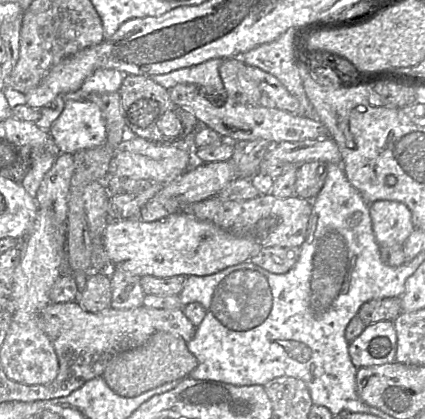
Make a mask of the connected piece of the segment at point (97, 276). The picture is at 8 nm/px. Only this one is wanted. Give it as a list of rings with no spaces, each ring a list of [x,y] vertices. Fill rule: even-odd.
[[[90,273],[77,302],[89,313],[98,313],[109,308],[111,304],[109,273]]]

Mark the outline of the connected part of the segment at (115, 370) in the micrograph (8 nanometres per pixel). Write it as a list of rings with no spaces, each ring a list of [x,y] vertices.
[[[157,332],[141,347],[114,356],[102,377],[119,396],[132,398],[165,383],[182,380],[197,366],[197,358],[188,350],[187,342],[167,332]]]

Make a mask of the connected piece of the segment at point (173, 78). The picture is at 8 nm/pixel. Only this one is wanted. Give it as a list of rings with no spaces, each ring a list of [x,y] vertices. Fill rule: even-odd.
[[[214,58],[198,65],[149,77],[168,90],[177,84],[183,83],[210,86],[216,90],[224,90],[223,82],[219,75],[219,68],[223,61],[224,59]]]

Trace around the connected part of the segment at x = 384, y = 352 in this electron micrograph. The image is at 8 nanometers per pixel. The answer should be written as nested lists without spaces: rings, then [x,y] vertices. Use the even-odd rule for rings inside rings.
[[[393,321],[368,325],[349,343],[348,351],[356,368],[396,362],[397,333]]]

